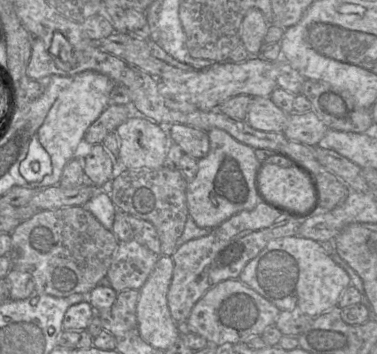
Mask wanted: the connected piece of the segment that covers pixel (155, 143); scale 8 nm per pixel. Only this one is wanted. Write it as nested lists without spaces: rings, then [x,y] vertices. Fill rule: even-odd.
[[[132,114],[116,128],[115,133],[119,139],[119,158],[126,169],[164,166],[172,141],[157,123]]]

